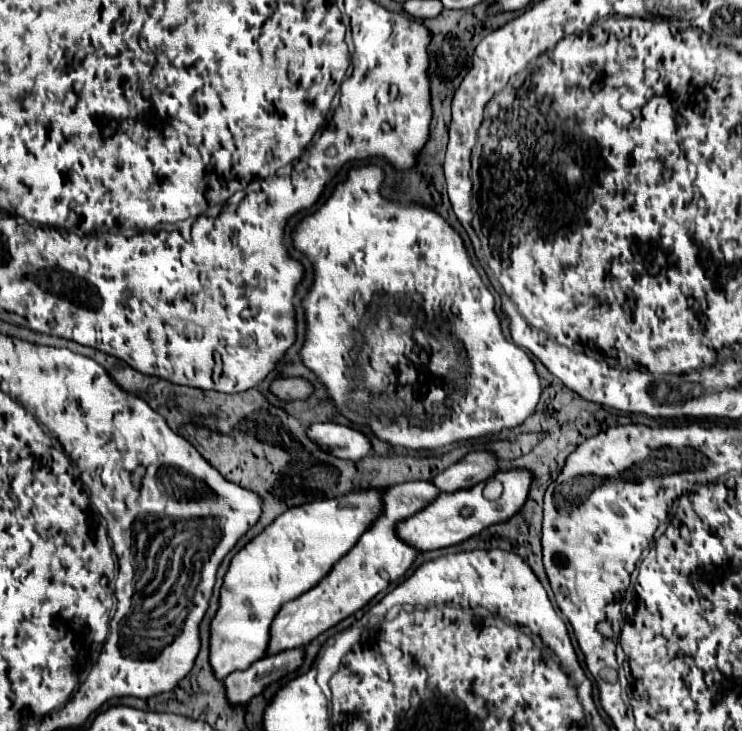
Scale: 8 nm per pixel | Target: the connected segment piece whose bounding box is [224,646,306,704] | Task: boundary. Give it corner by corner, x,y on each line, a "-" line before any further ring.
292,648
286,652
278,652
256,660
246,670
236,670
224,678
226,694
234,704
246,704
250,698
258,696
268,684
284,678
290,672
296,672
304,664
306,648

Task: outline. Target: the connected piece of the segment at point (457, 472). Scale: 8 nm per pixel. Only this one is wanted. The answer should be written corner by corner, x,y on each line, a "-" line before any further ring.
478,450
466,454
460,462
440,472
436,478
432,478
432,482
442,492
454,492
484,482
492,478
496,472
498,472
498,456
488,450

